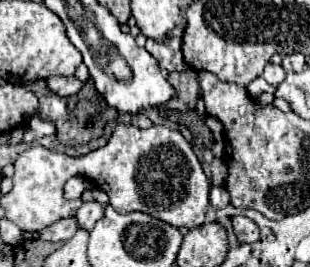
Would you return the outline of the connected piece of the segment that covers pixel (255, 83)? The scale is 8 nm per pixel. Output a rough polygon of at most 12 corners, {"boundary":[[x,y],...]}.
{"boundary":[[256,78],[246,86],[252,98],[264,92],[274,94],[276,88],[264,78]]}

